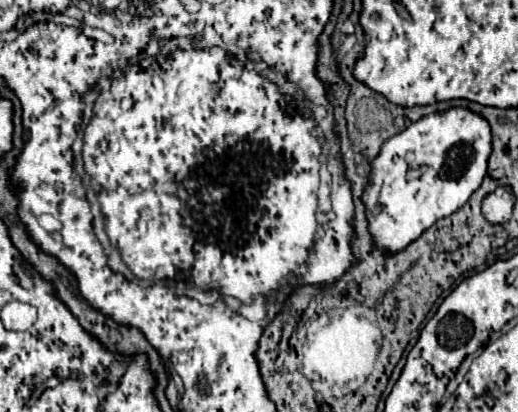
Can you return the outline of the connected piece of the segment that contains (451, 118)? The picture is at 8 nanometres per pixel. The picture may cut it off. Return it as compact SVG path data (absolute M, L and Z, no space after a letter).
M469 107L425 115L385 141L373 161L371 185L363 195L377 247L401 251L437 219L463 207L487 173L489 155L491 125Z

